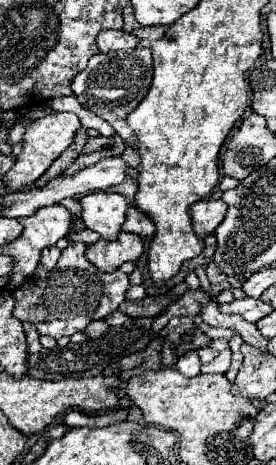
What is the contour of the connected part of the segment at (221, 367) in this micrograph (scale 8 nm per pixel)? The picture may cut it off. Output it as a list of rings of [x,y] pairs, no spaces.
[[[230,349],[222,351],[212,363],[208,365],[202,365],[202,373],[226,373],[228,367],[230,367]]]

